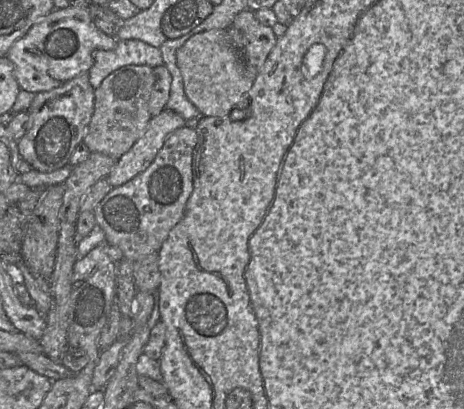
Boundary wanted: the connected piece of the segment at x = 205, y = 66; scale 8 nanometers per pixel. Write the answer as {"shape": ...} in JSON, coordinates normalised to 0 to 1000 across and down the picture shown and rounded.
{"shape":[[[487,71],[442,73],[412,88],[381,125],[403,240],[435,284],[485,284],[541,218],[556,174],[534,159]]]}

